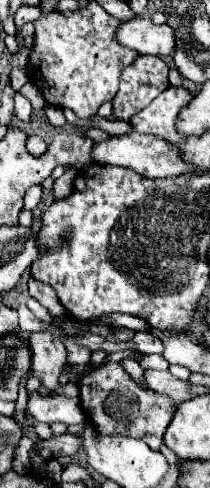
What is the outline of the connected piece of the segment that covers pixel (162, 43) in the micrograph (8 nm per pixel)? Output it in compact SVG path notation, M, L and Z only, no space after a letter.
M134 16L126 20L116 30L116 40L120 46L138 50L140 54L168 56L174 50L174 32L168 24L156 26L148 16Z

